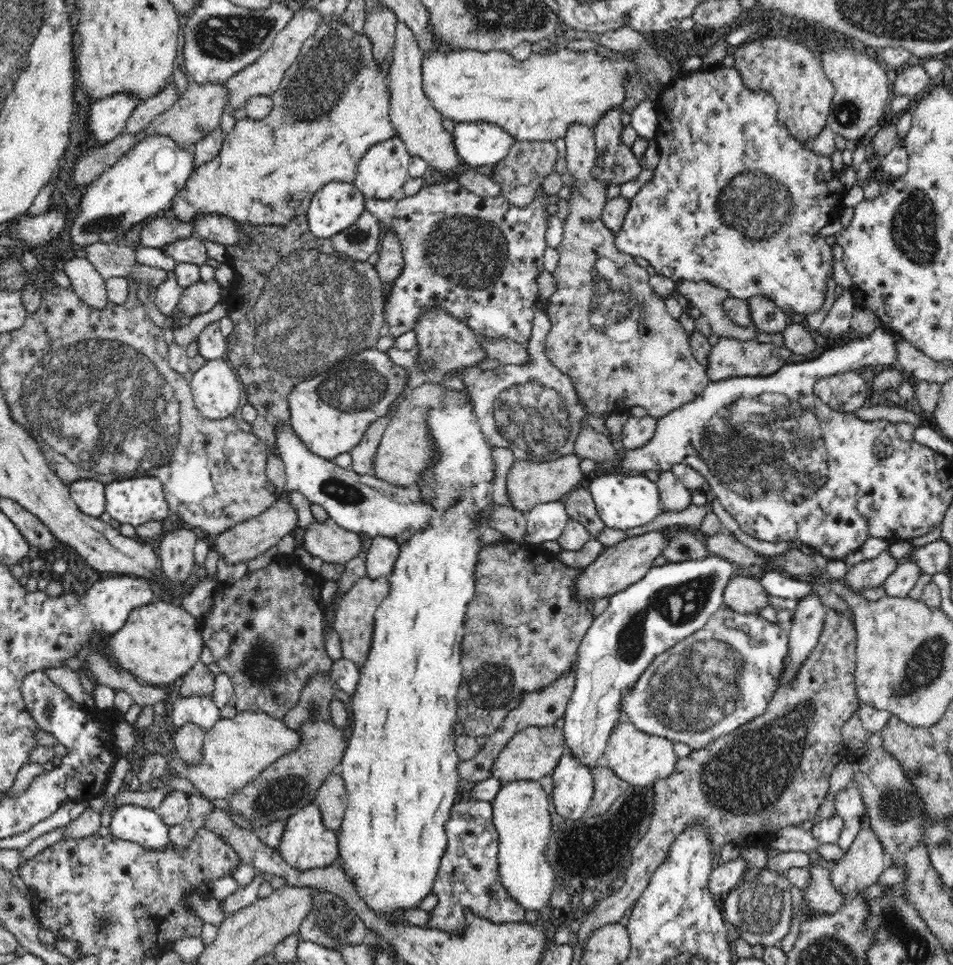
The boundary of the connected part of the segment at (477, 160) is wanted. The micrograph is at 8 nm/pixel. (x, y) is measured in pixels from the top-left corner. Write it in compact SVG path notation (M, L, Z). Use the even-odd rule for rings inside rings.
M456 123L454 149L466 168L493 166L502 160L515 140L504 129L490 123Z

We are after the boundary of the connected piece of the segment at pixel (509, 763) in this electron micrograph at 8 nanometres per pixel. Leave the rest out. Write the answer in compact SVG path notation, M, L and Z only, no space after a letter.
M554 725L523 728L521 732L518 732L508 741L508 744L502 748L502 752L496 756L496 760L490 764L490 777L498 779L502 785L512 781L539 781L542 778L547 778L558 766L564 744L565 735Z

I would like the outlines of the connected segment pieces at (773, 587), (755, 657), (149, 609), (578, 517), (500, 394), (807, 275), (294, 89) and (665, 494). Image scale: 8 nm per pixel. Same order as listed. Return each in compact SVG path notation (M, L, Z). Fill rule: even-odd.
M766 569L758 579L762 583L762 587L772 597L794 601L798 601L801 597L806 597L814 588L809 583L798 581L793 576L778 570Z
M723 604L700 630L656 656L634 686L622 690L619 720L632 723L650 736L682 742L692 750L701 749L766 712L778 689L778 676L784 670L787 654L788 632L784 626L770 623L759 614L736 612Z
M159 601L134 608L124 626L109 635L102 653L136 678L153 686L171 686L176 678L184 676L199 661L202 645L198 619L180 606Z
M587 488L574 489L563 499L563 504L569 519L580 522L592 538L605 530L604 522L598 517L595 503Z
M538 308L530 336L524 344L528 362L500 365L494 370L488 368L485 371L467 367L463 376L458 375L465 382L487 442L492 447L509 448L516 460L544 463L576 455L576 439L588 415L583 400L575 391L573 380L554 366L545 353L551 326L547 311Z
M723 64L704 68L693 73L682 71L672 82L662 86L654 100L658 114L658 128L654 136L659 148L659 161L653 168L652 178L635 194L628 204L628 212L624 216L622 228L615 233L614 245L621 254L640 257L648 262L655 274L671 278L674 284L682 281L706 281L720 289L728 291L728 296L737 299L749 299L753 296L764 296L778 305L778 309L804 323L806 316L816 314L826 300L828 281L833 279L834 251L833 246L826 242L820 231L830 221L840 216L840 206L848 189L840 181L838 170L832 167L830 156L816 154L806 143L796 140L786 126L778 119L778 103L765 90L750 90L742 80L736 67L725 67Z
M341 22L324 23L319 26L318 34L314 38L308 38L299 52L299 56L291 64L291 67L284 73L276 92L271 96L273 99L273 108L269 116L263 120L253 120L246 117L240 122L236 122L234 127L229 131L222 140L222 148L216 158L201 164L197 169L192 171L188 176L184 188L175 195L168 214L178 220L191 222L192 218L200 212L215 212L222 216L227 216L237 222L251 222L252 224L278 224L284 226L294 216L305 214L306 206L309 204L315 192L318 192L325 184L329 182L353 183L357 175L357 166L364 153L374 144L388 140L395 136L394 127L392 127L391 118L389 117L390 104L388 100L387 74L389 65L384 65L381 69L376 67L373 56L373 44L366 36L354 34L350 27L342 25ZM292 202L298 202L292 206Z
M671 471L658 475L655 484L659 489L661 505L665 510L680 512L691 505L691 494Z

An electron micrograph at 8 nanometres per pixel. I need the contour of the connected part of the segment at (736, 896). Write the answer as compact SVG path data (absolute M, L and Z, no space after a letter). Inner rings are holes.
M766 867L755 871L738 886L724 895L724 916L728 925L736 926L740 937L752 947L760 944L763 947L775 947L788 934L792 903L790 901L790 881L788 877L780 877Z

